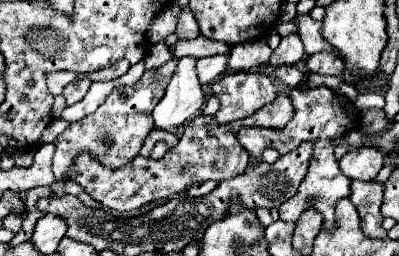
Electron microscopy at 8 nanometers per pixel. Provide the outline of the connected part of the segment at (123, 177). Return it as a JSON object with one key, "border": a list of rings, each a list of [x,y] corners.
{"border":[[[278,94],[274,102],[266,104],[252,116],[246,116],[236,122],[228,124],[218,124],[216,118],[198,114],[194,120],[186,126],[180,142],[164,154],[164,158],[154,160],[154,158],[142,158],[136,156],[132,164],[126,164],[124,168],[104,168],[102,164],[96,164],[92,156],[80,156],[76,160],[76,168],[72,168],[72,180],[78,182],[94,200],[98,200],[102,206],[120,210],[120,212],[132,212],[140,208],[142,204],[154,202],[154,200],[166,200],[172,198],[174,194],[190,188],[192,184],[198,182],[224,182],[228,178],[240,176],[246,172],[250,160],[248,152],[238,144],[236,132],[242,126],[266,126],[266,128],[282,128],[294,118],[294,106],[288,100],[286,94]]]}

